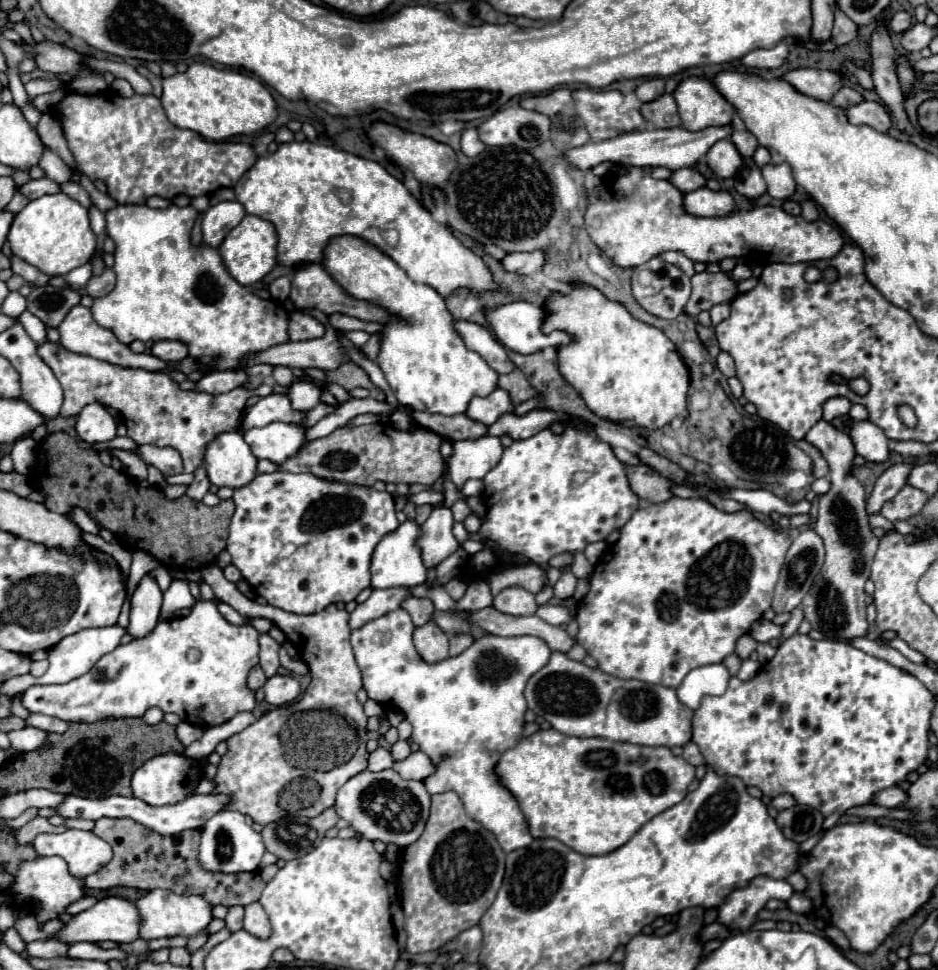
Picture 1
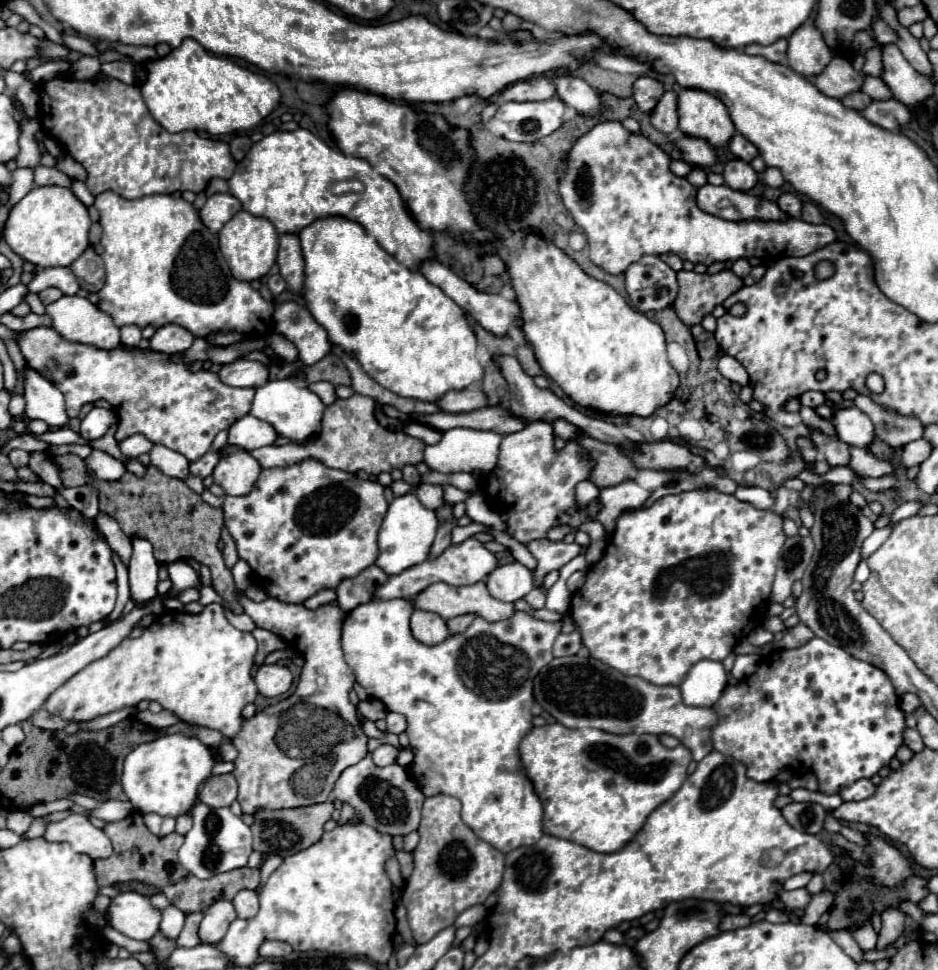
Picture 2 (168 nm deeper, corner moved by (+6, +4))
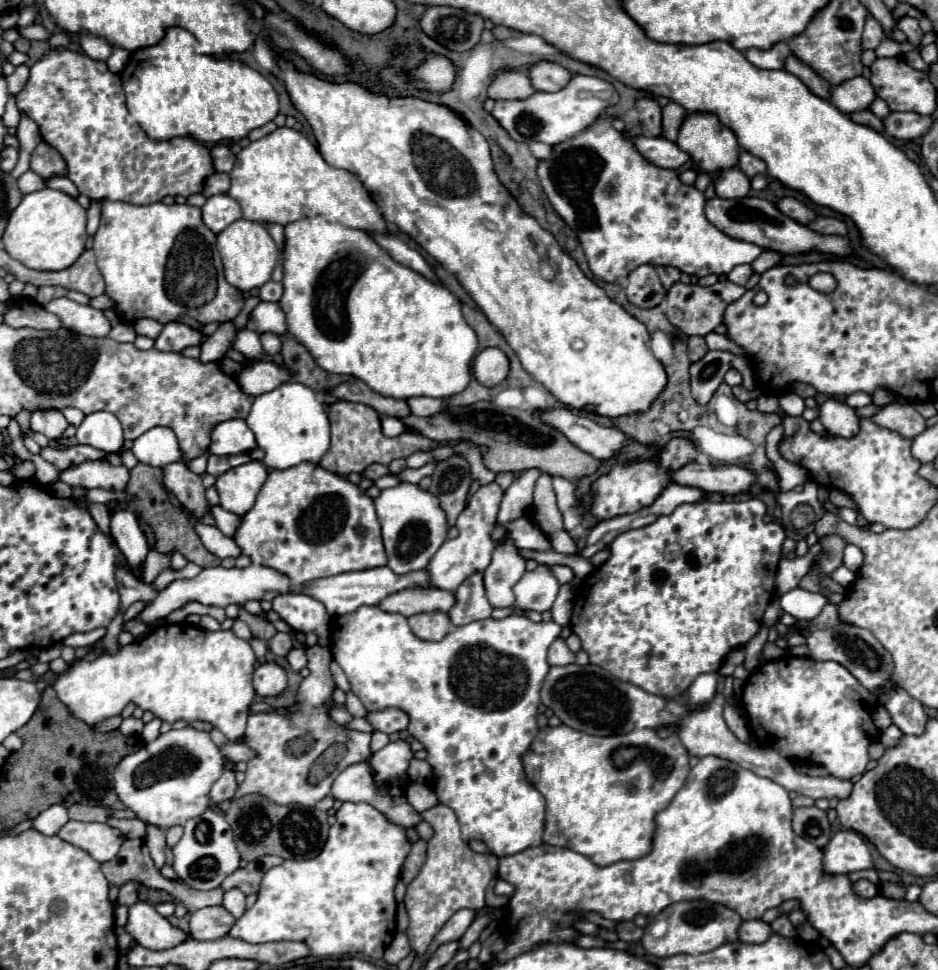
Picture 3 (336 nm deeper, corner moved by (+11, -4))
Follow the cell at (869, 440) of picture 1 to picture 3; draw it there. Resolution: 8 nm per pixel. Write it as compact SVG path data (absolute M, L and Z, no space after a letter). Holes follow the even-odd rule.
M826 399L818 407L818 419L822 421L828 433L840 437L852 437L860 429L858 427L860 417L856 415L856 411L838 399Z

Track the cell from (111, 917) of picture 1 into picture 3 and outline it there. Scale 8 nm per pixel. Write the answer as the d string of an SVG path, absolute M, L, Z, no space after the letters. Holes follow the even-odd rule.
M138 901L130 907L126 931L138 945L152 951L172 949L188 939L188 935L182 929L174 927L150 903L144 901Z

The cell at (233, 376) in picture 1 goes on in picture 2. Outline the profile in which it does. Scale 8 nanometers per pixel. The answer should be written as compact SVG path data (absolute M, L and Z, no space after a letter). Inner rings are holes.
M237 359L237 363L223 365L219 371L219 377L225 385L233 387L261 387L267 381L267 367L257 361Z

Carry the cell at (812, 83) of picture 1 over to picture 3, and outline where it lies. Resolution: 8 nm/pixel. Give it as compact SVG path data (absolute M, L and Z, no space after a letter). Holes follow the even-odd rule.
M856 77L832 87L830 103L836 105L842 113L850 115L854 111L868 109L874 99L876 99L876 91L870 85L870 81L864 77Z

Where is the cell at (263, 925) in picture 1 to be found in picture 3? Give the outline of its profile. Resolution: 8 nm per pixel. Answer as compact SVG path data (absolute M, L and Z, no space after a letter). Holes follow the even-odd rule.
M234 887L234 889L230 889L230 891L224 893L222 905L224 905L236 919L240 919L240 917L244 915L244 911L246 911L246 895L244 895L240 889Z

